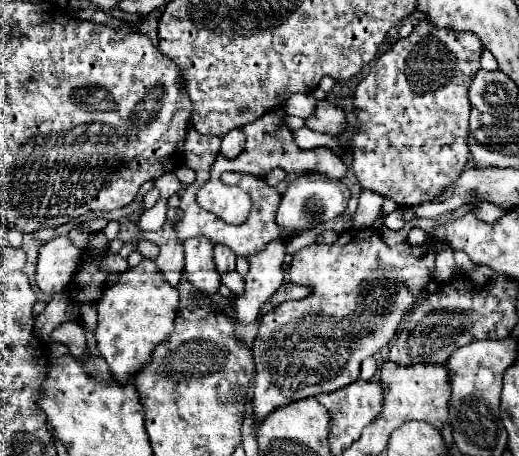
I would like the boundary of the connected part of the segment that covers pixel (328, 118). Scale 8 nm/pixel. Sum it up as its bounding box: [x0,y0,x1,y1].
[305,101,345,135]

